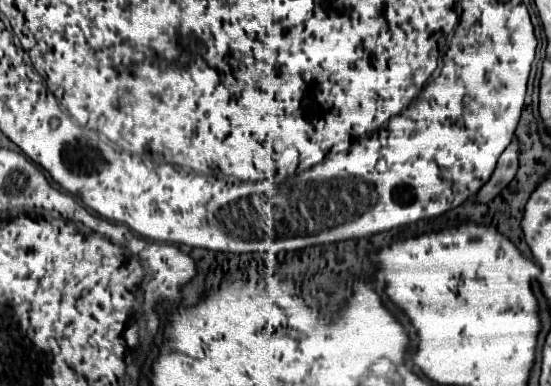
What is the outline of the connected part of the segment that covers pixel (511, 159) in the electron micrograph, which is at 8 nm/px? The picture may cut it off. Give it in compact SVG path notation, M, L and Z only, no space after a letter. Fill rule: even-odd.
M514 140L506 148L506 152L500 156L498 166L492 172L486 186L482 186L482 190L478 190L476 202L480 202L480 204L488 203L496 194L500 194L500 190L514 178L516 170L518 170L518 142Z

